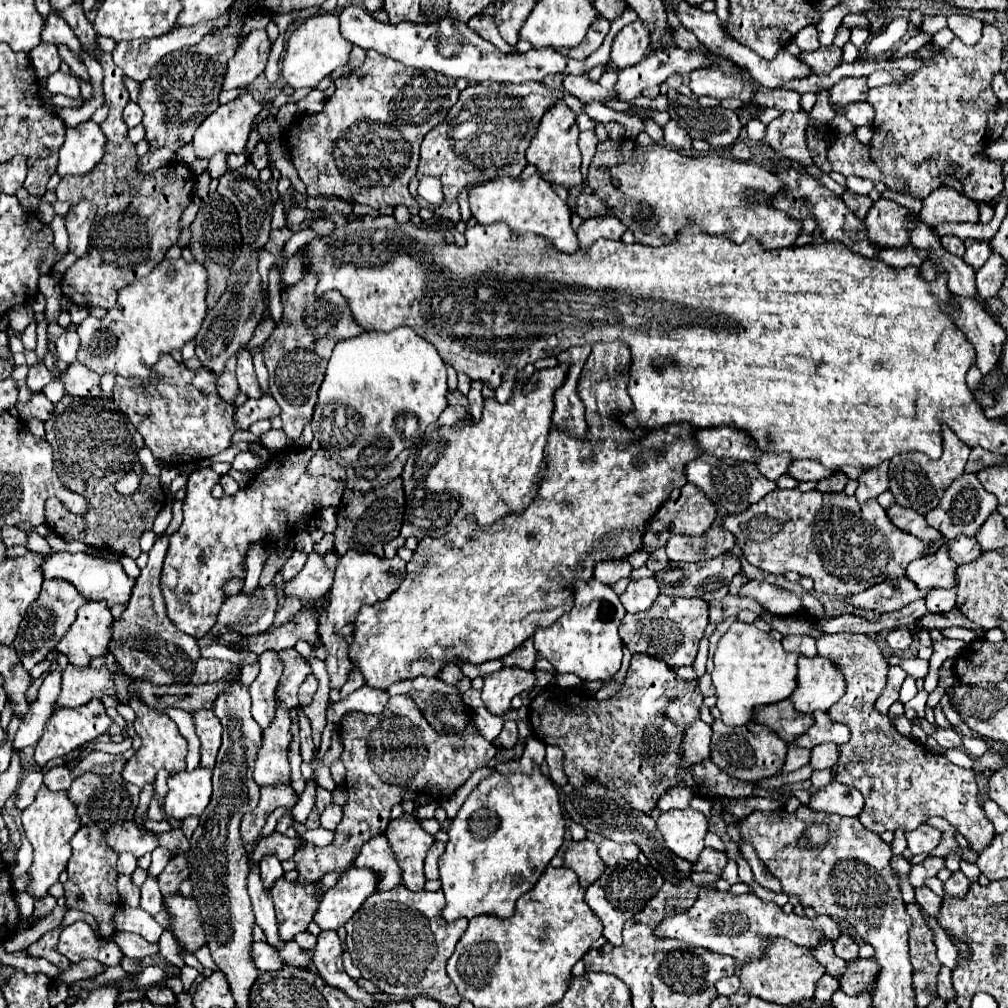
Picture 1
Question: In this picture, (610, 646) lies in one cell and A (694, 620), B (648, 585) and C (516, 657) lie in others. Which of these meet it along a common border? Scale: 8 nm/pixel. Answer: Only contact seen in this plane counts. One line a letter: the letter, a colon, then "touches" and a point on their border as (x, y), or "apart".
A: touches (618, 629)
B: touches (622, 604)
C: touches (535, 647)

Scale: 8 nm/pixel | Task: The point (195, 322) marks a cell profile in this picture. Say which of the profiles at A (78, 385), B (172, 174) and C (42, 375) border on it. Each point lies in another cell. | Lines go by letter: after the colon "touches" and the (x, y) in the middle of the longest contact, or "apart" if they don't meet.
A: touches (89, 367)
B: touches (133, 281)
C: apart

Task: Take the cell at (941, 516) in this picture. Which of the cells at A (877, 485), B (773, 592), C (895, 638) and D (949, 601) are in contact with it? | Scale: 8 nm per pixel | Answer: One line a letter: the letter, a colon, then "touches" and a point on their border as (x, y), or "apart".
A: apart
B: apart
C: apart
D: apart

